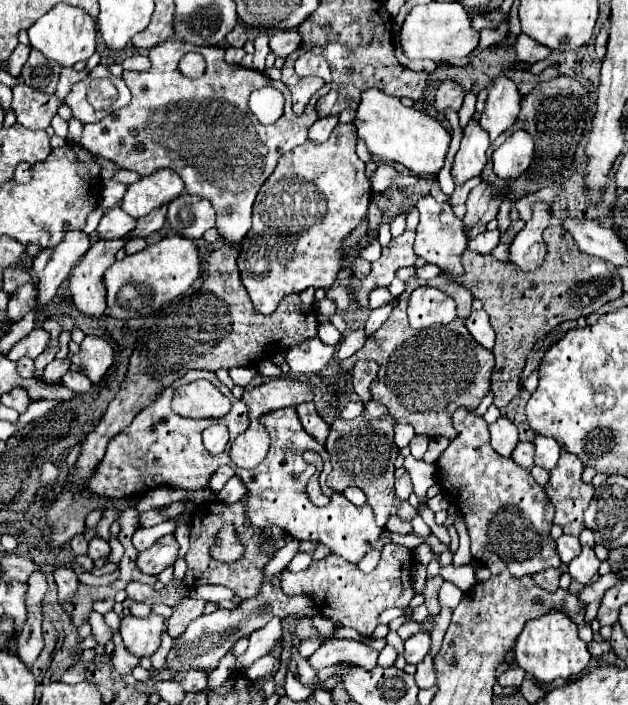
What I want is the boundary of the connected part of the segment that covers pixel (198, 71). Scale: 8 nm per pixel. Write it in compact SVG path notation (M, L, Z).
M195 52L186 54L178 64L178 69L182 72L182 74L194 79L200 77L205 68L206 63L204 58Z

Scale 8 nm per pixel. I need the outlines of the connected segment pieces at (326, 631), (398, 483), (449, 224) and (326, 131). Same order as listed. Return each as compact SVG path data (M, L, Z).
M320 614L312 618L312 624L314 624L314 626L316 626L316 628L318 628L318 630L320 630L320 632L326 636L326 638L328 638L328 636L332 636L332 632L334 632L334 630L340 626L340 624L336 624L336 622L332 622L330 618L320 616Z
M406 472L395 480L395 494L398 500L408 500L408 496L413 493L412 482Z
M430 194L422 196L416 204L418 212L420 212L420 222L416 228L416 240L414 240L414 252L416 256L424 258L428 264L436 264L438 268L442 268L444 272L448 272L454 278L462 278L464 276L464 268L462 268L462 254L468 248L468 240L466 240L466 232L464 232L464 224L460 218L454 216L452 208L448 204L438 204Z
M336 116L316 120L316 122L310 126L308 140L310 140L310 142L314 142L314 144L322 144L322 142L330 136L330 132L332 132L332 128L334 128L336 124L338 124L338 118L336 118Z

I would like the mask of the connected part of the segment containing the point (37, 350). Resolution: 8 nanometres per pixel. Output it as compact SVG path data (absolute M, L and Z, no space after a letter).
M32 330L26 338L22 338L20 342L16 342L12 346L8 358L14 362L18 362L24 356L38 358L42 354L42 350L46 348L46 342L48 342L48 334L44 330Z

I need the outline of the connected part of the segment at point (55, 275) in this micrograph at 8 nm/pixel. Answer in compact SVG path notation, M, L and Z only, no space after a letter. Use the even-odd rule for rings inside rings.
M70 232L56 248L42 250L32 260L32 272L38 278L34 328L42 328L46 320L46 306L52 302L58 286L70 276L70 270L86 254L88 248L90 238L84 232Z

